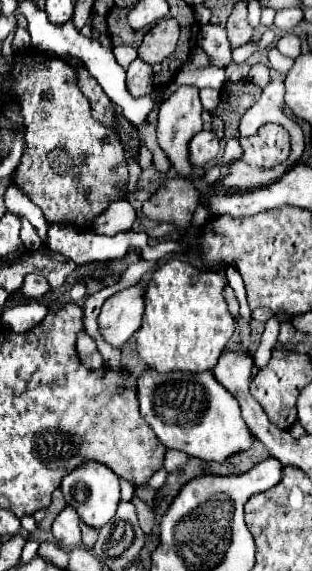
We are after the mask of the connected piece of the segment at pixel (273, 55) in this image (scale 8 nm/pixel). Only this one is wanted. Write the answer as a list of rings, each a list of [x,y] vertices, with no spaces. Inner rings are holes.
[[[270,48],[270,52],[268,52],[268,62],[270,62],[270,66],[272,66],[280,76],[284,76],[284,74],[292,68],[294,58],[280,54],[276,48]]]

